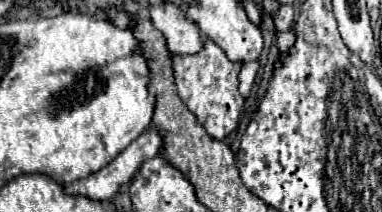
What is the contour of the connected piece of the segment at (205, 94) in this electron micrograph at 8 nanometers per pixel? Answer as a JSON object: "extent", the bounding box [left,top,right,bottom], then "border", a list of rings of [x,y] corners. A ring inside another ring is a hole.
{"extent":[171,40,245,140],"border":[[[203,40],[203,48],[197,54],[171,56],[171,62],[179,98],[197,116],[197,122],[207,130],[211,138],[223,140],[231,130],[235,130],[245,104],[245,98],[239,94],[241,64],[231,62],[225,52],[211,40]]]}

